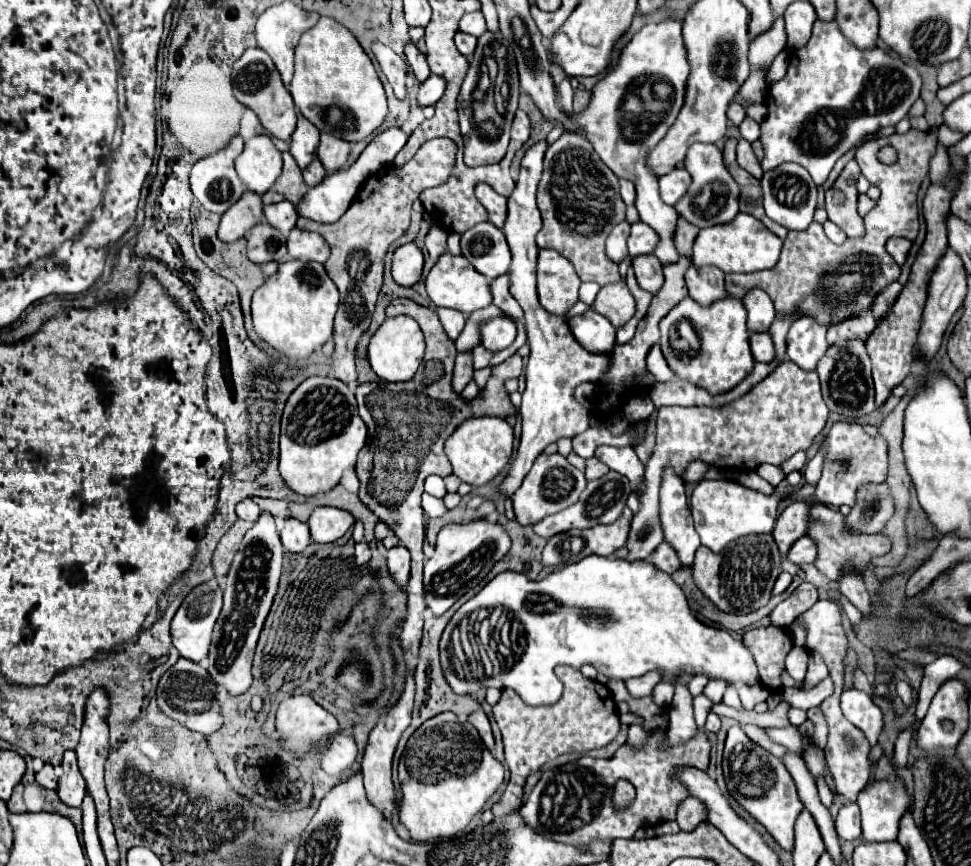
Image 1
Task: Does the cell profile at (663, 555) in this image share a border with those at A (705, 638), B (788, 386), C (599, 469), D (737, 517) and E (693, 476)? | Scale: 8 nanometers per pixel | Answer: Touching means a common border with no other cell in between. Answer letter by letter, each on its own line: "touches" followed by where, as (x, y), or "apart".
A: touches (656, 567)
B: touches (655, 548)
C: apart
D: apart
E: apart

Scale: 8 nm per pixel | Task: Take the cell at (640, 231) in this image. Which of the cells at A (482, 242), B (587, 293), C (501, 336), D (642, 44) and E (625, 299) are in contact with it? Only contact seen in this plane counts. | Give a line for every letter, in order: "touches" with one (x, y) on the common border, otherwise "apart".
A: apart
B: apart
C: apart
D: touches (655, 232)
E: apart

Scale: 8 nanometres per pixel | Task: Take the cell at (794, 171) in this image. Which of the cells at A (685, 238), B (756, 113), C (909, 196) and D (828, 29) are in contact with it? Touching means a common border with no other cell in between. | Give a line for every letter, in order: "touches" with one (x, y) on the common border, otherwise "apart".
A: apart
B: apart
C: touches (803, 229)
D: touches (797, 164)

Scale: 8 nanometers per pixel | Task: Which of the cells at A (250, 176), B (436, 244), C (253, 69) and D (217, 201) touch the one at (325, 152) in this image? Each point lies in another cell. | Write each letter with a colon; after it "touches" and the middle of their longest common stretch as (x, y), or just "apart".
A: apart
B: apart
C: apart
D: apart

